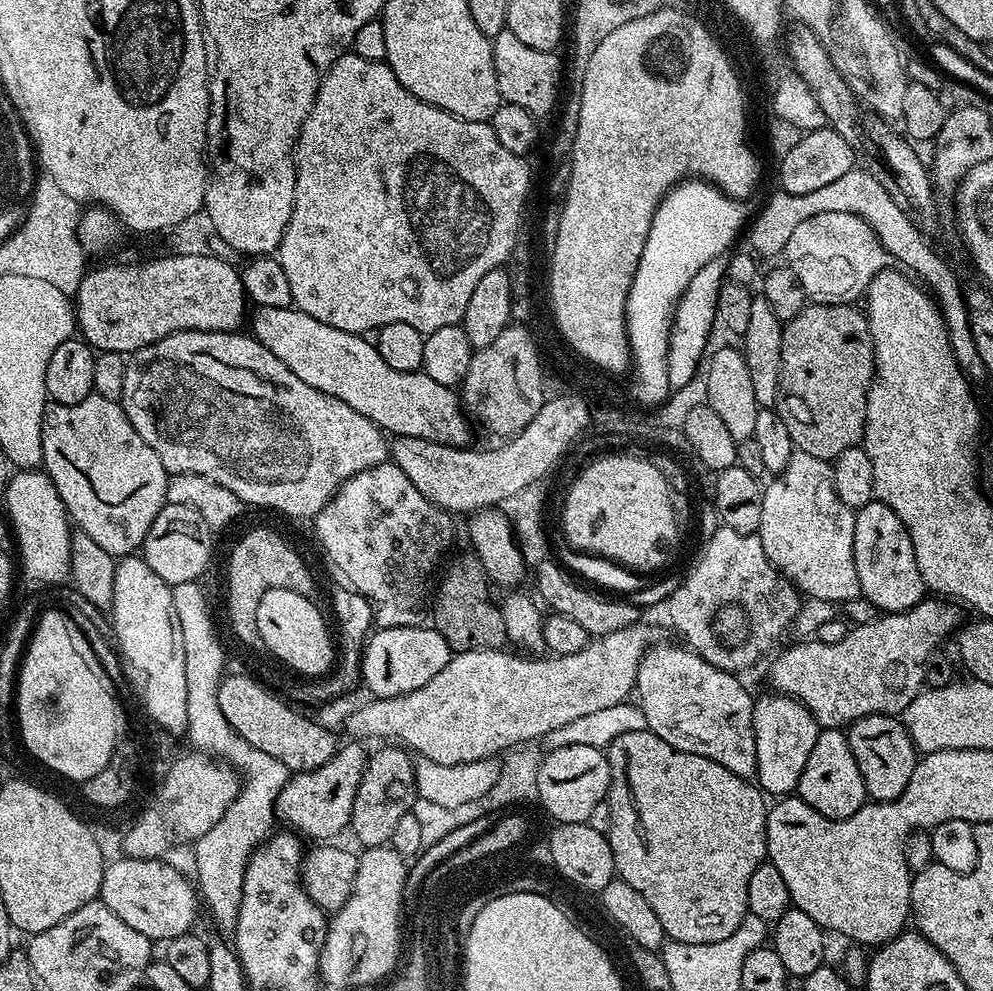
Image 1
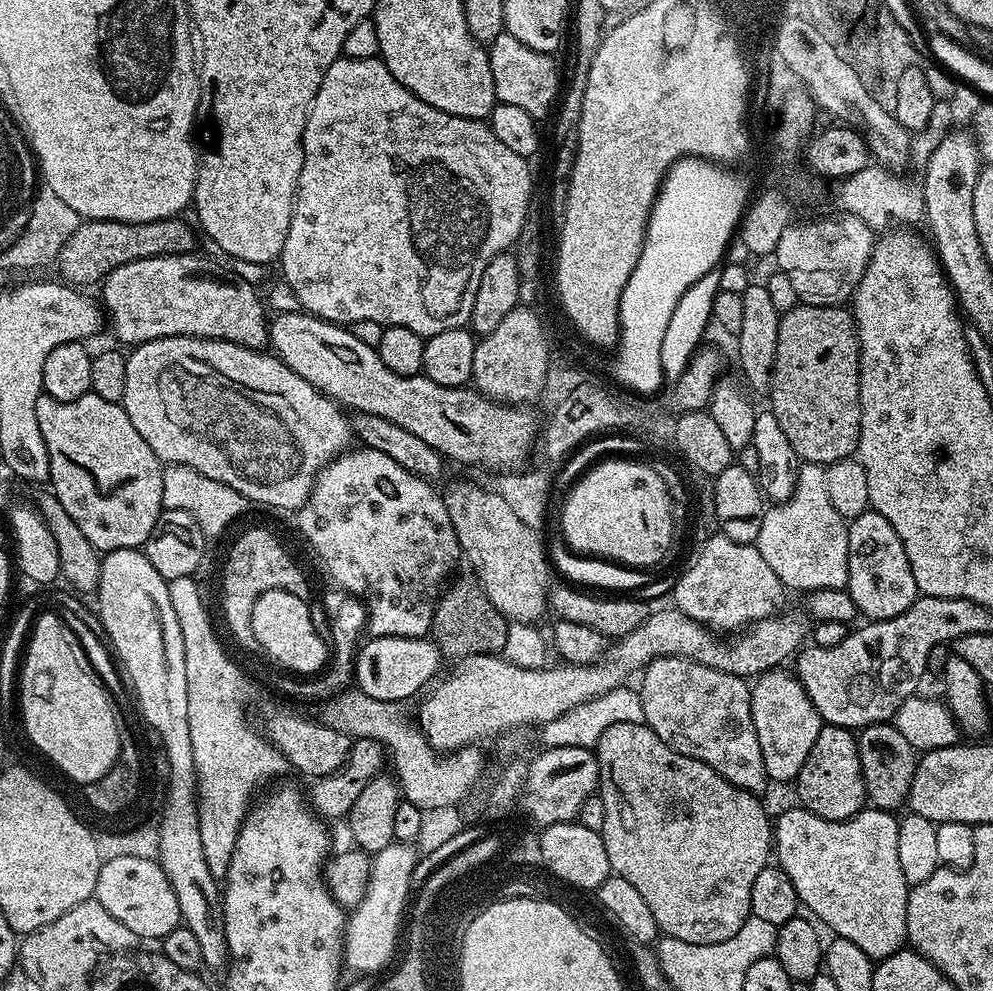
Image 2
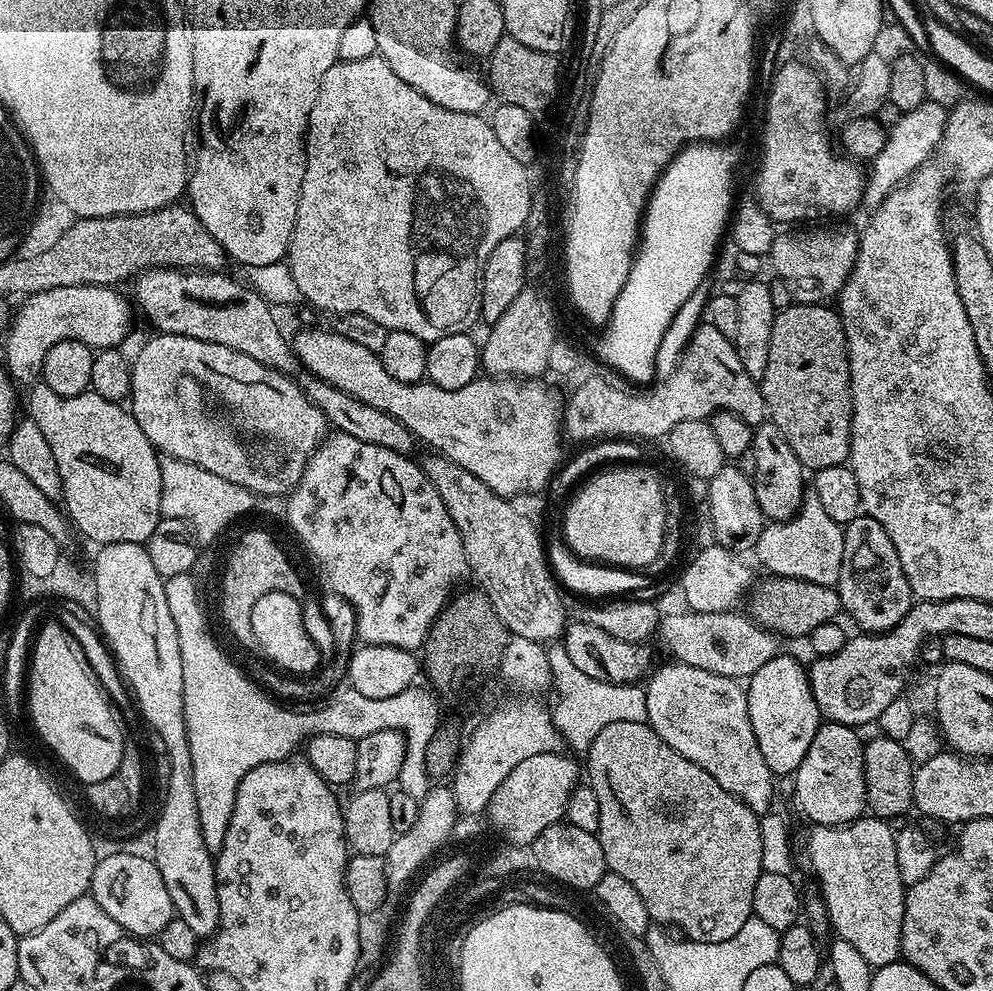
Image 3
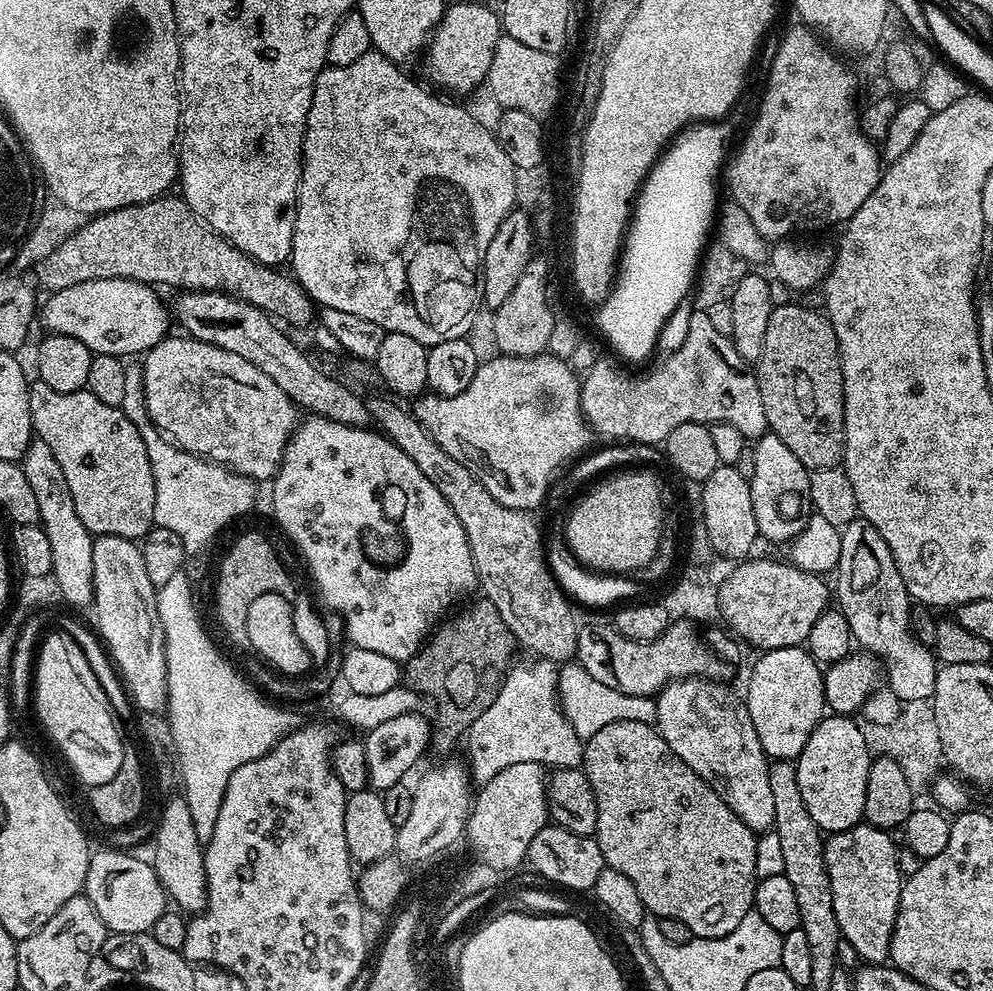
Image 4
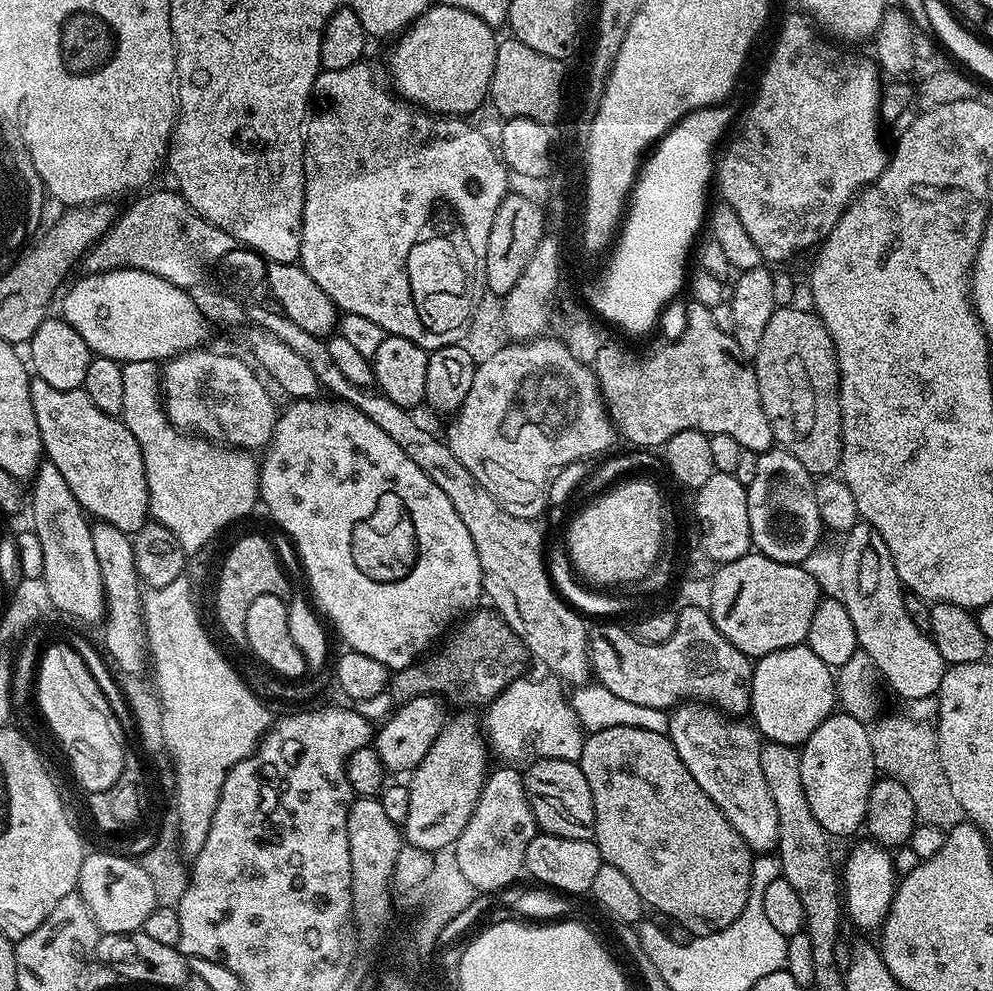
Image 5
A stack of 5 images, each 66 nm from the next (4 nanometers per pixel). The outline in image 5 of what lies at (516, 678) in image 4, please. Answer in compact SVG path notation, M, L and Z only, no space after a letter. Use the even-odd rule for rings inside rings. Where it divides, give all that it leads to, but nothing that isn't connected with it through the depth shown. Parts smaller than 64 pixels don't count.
M551 674L545 677L545 680L515 680L487 705L485 712L488 713L482 716L482 727L489 749L504 759L501 761L520 762L516 760L529 758L579 761L586 739L584 728L578 722L566 692L564 696L565 685Z

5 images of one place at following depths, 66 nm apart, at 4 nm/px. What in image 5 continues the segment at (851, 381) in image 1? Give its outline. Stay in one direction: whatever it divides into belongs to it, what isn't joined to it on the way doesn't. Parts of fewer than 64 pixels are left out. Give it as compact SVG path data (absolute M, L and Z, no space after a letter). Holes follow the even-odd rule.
M777 307L766 322L762 346L754 357L758 394L775 443L794 454L809 477L828 476L839 469L843 450L838 358L834 342L815 311L792 307Z

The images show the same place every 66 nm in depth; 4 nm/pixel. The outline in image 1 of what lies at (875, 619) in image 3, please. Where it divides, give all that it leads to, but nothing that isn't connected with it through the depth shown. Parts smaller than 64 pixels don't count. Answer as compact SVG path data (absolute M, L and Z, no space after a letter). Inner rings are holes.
M875 498L866 506L855 509L855 515L854 566L861 583L860 596L884 614L908 611L925 599L926 589L922 574L918 574L914 546L902 518L898 518L890 506Z

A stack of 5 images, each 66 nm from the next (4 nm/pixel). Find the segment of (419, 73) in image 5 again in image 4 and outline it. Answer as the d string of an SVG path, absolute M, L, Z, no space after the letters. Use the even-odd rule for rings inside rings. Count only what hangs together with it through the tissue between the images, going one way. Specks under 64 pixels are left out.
M449 3L423 53L429 78L448 92L472 92L479 84L481 87L494 58L494 46L498 46L501 35L501 17L497 13L495 16L486 5Z

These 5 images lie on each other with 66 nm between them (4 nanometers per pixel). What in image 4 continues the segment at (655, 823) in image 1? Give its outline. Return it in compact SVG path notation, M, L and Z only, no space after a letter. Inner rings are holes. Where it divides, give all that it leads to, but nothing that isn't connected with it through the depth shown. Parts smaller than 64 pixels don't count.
M614 722L610 726L602 726L602 730L594 734L594 738L584 741L582 771L594 790L594 798L598 806L598 822L594 838L602 850L604 863L607 867L618 870L618 874L630 878L630 882L634 882L634 890L638 890L638 898L642 898L645 909L651 915L663 918L665 921L666 919L677 920L692 931L689 933L693 937L709 940L730 934L730 930L734 930L734 926L738 926L738 922L742 922L742 918L746 918L746 914L753 911L758 879L756 874L757 833L752 831L750 826L746 826L746 822L742 822L742 818L738 818L738 814L734 814L734 810L730 810L730 806L722 802L720 795L706 781L698 778L698 774L694 774L694 770L690 770L690 766L686 766L686 762L682 762L682 758L678 758L674 750L670 750L670 746L666 746L666 742L653 725L642 722Z

